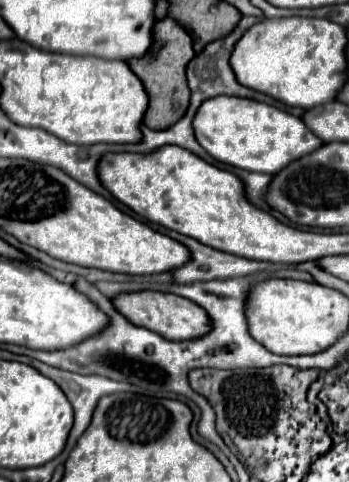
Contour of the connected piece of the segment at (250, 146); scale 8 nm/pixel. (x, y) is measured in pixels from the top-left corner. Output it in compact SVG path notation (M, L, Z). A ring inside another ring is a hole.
M221 95L207 99L199 107L193 127L197 141L213 159L245 171L267 175L283 171L287 163L293 163L295 159L301 159L323 145L323 141L299 117L289 115L273 105L241 97Z

